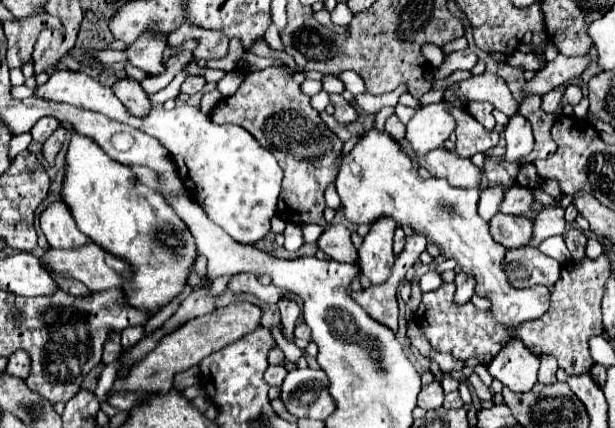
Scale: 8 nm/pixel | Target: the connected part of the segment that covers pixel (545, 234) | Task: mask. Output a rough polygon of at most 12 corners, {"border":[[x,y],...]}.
{"border":[[546,205],[534,223],[528,247],[566,229],[564,209]]}

